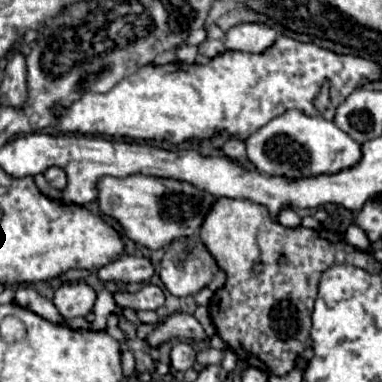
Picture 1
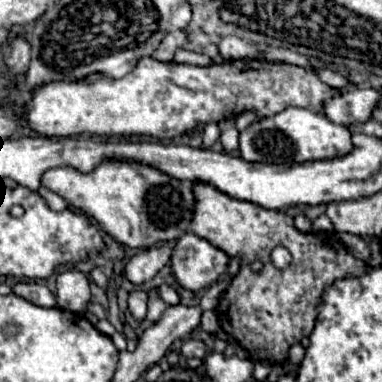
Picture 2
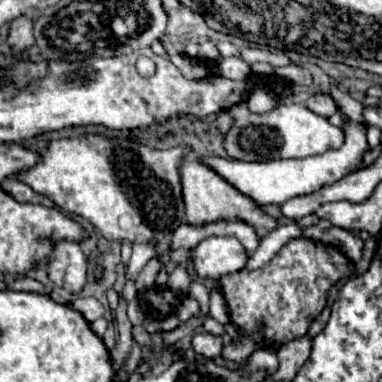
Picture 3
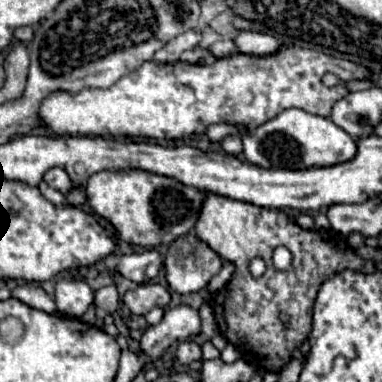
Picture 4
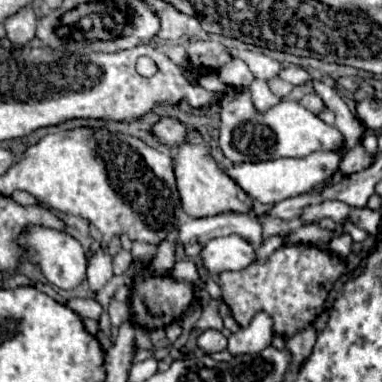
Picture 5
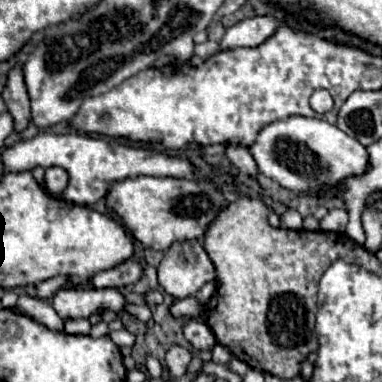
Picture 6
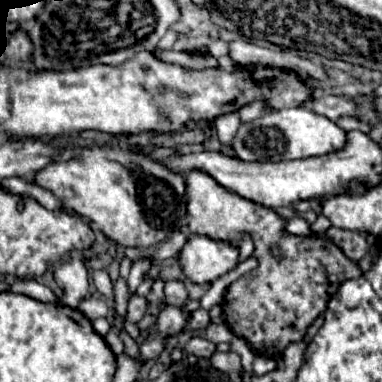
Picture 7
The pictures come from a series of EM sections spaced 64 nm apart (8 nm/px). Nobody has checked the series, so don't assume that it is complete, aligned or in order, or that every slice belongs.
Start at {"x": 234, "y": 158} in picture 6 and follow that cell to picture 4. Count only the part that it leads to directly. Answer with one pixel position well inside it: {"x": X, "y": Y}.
{"x": 232, "y": 145}

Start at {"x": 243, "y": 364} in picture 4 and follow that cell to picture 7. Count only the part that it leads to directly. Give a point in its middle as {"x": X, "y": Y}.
{"x": 231, "y": 363}

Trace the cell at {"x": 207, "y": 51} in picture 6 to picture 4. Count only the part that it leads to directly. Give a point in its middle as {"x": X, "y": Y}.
{"x": 225, "y": 47}

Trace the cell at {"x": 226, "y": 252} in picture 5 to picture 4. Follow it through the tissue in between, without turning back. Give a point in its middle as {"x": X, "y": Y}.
{"x": 191, "y": 264}

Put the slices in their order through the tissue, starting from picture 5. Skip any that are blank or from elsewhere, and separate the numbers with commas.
5, 3, 7, 2, 4, 1, 6

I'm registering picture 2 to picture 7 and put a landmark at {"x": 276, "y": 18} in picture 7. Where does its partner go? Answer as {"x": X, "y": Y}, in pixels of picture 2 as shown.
{"x": 276, "y": 18}

